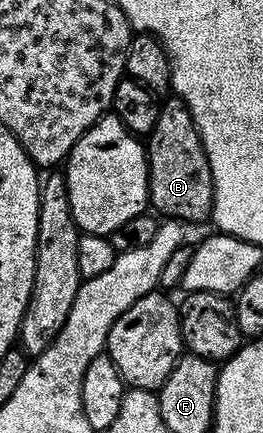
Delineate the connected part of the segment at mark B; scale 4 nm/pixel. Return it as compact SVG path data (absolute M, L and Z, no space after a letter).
M170 98L162 103L159 122L147 137L147 155L150 205L165 218L208 221L213 214L213 175L197 124L183 101Z

